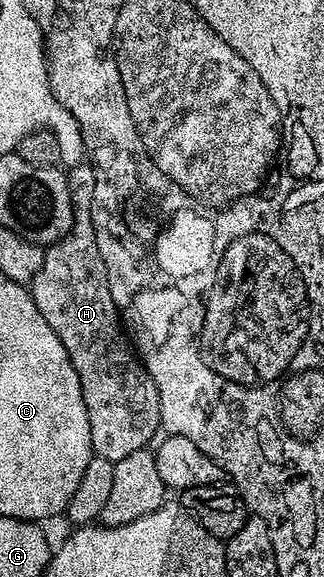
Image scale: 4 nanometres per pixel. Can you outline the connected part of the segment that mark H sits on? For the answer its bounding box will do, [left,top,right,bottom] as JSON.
[27,163,161,461]

